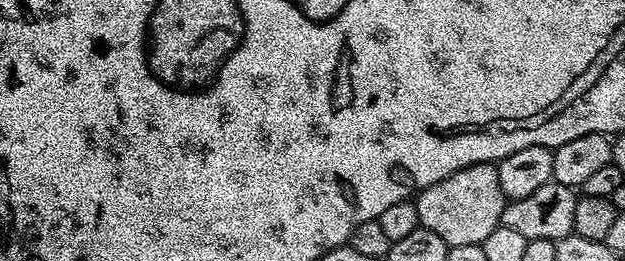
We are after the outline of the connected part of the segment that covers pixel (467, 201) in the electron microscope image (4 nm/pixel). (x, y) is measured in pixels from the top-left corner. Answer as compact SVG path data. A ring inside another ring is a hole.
M497 164L473 165L464 167L440 183L417 194L414 206L418 212L418 224L421 228L440 235L446 245L460 243L482 244L496 227L502 224L502 212L506 209L507 199L500 191L500 175Z

